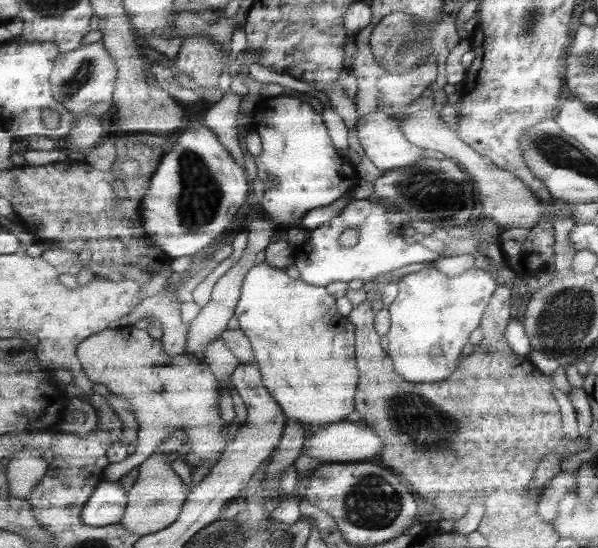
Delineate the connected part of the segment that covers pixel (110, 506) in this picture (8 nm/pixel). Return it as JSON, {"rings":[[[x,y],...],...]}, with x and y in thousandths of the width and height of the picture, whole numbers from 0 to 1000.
{"rings":[[[172,880],[139,931],[139,953],[149,960],[202,956],[216,927],[216,898],[202,880]]]}

